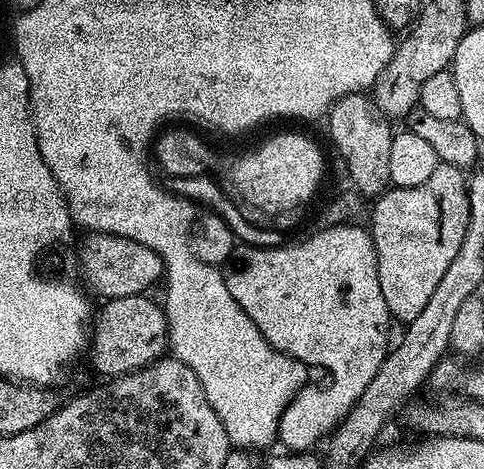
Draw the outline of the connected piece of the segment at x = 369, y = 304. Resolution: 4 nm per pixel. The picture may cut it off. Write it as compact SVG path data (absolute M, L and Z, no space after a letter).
M356 225L335 226L316 230L304 243L295 243L292 247L236 246L230 258L226 260L223 276L233 301L249 313L249 321L261 329L261 337L269 341L273 349L289 357L299 359L312 368L324 367L331 374L331 384L322 391L319 387L304 385L299 388L291 404L279 422L278 442L284 443L291 453L307 453L315 442L326 440L327 436L342 423L344 417L353 409L353 405L369 389L369 381L381 369L389 350L387 330L393 326L389 305L385 305L385 296L381 293L381 281L377 273L377 253L371 240L370 230L363 231Z

